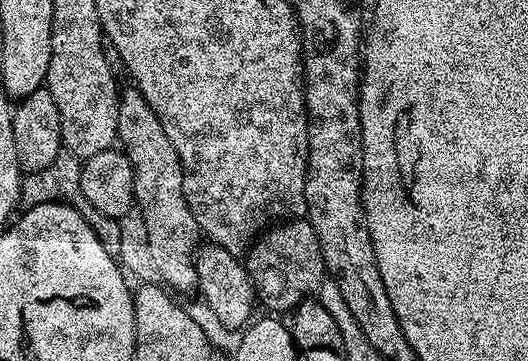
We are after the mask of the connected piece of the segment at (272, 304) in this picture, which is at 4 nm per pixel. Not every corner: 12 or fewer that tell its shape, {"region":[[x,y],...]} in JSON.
{"region":[[306,218],[268,227],[245,256],[268,313],[290,313],[325,279]]}

